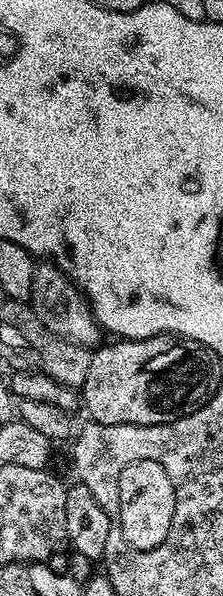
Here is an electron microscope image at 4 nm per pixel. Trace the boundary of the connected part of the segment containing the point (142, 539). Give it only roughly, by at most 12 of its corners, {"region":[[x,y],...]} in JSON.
{"region":[[135,461],[119,477],[125,546],[167,541],[175,489],[159,461]]}

